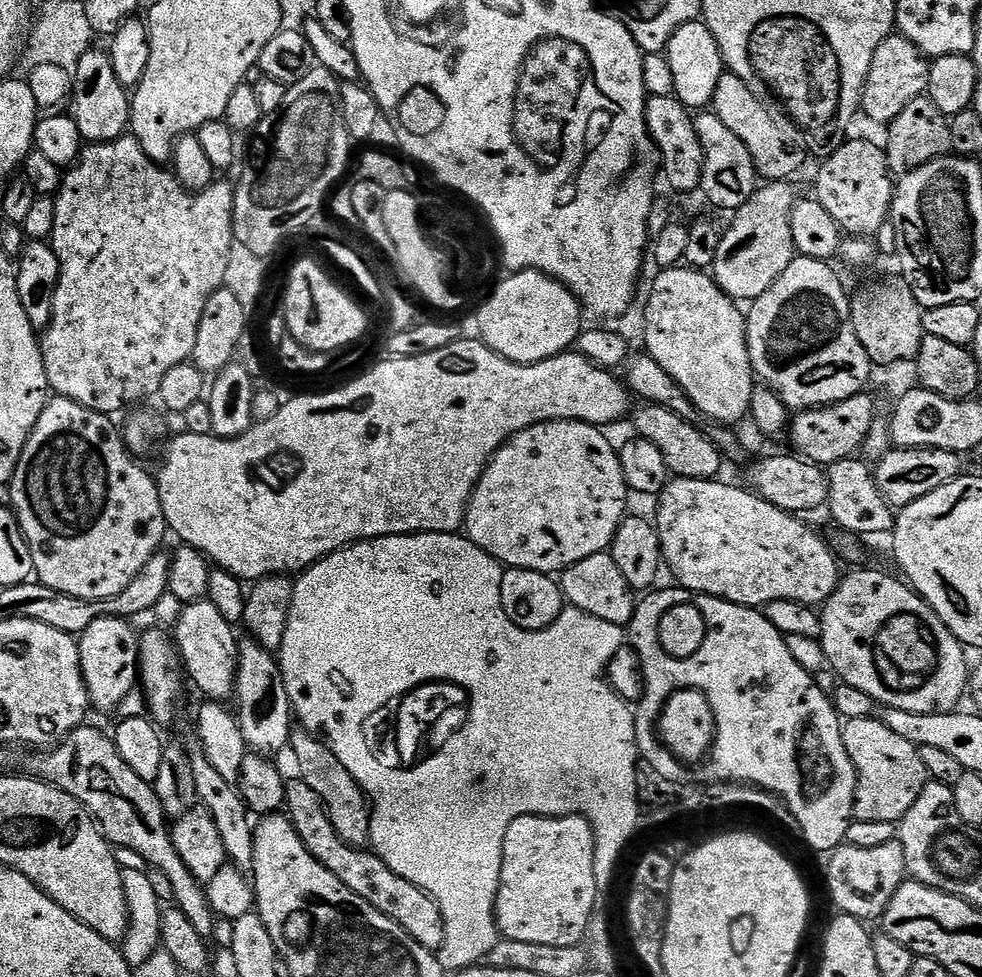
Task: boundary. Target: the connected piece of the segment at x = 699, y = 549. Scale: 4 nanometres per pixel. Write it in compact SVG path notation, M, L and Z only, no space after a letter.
M672 478L669 479L667 486L658 497L658 503L660 503L660 505L656 508L654 523L660 535L660 549L664 555L663 563L667 565L667 567L668 564L672 567L672 572L676 575L675 583L679 585L679 587L687 590L687 592L693 594L717 596L723 600L729 600L735 604L741 604L747 608L757 610L763 609L764 605L770 602L778 602L779 600L789 600L790 602L810 604L813 606L823 605L824 601L830 598L830 594L834 594L834 590L839 586L842 579L842 571L840 572L841 561L838 559L833 545L829 543L829 541L827 544L814 529L807 528L807 526L800 521L803 519L801 519L799 515L782 511L778 506L766 502L762 497L756 495L755 492L749 490L747 487L741 486L741 488L735 488L732 484L720 483L721 481L719 479L682 480Z

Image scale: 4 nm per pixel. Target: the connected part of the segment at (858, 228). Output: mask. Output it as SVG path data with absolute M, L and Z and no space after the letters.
M845 139L840 147L827 153L824 165L816 172L816 192L814 198L822 206L826 206L826 211L830 218L845 233L856 238L872 238L872 235L880 227L887 225L890 220L892 210L892 197L894 195L894 177L888 170L888 154L883 147L880 148L872 140L852 140Z

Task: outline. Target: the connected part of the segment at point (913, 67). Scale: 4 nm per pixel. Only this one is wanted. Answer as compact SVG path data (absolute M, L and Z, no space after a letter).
M899 34L887 36L874 50L874 62L870 62L870 74L864 84L864 95L860 98L860 107L863 115L868 115L876 124L887 126L892 123L910 102L925 95L928 90L928 66L929 61L923 52Z

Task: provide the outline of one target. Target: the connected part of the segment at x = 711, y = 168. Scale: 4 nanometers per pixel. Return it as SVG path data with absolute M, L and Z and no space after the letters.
M704 110L695 117L696 133L702 142L704 150L704 165L702 166L702 182L699 191L716 208L741 208L756 192L758 177L756 167L750 158L750 150L746 150L746 142L731 132L711 110Z

